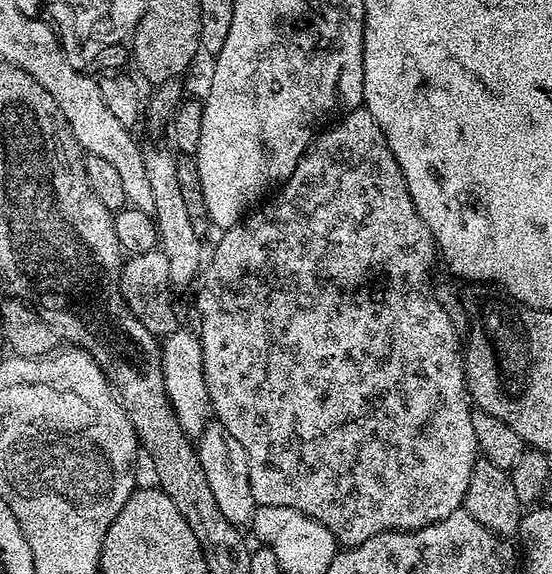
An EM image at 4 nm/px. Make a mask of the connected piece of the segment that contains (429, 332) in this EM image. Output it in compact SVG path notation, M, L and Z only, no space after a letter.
M360 109L348 111L331 126L326 128L328 131L324 135L323 132L316 134L307 154L282 184L280 191L283 192L272 203L264 202L237 225L220 234L223 236L215 252L212 255L210 252L202 268L195 307L199 310L197 334L203 350L205 385L209 389L211 410L232 439L245 449L249 461L249 489L256 504L297 509L313 517L313 521L321 521L321 525L333 533L336 544L348 548L386 531L416 531L460 510L469 489L469 477L475 468L479 446L473 433L473 407L467 393L461 335L453 329L453 321L449 321L435 297L433 279L427 276L431 262L437 259L435 238L425 221L421 221L413 197L409 197L401 165L397 165L397 157L393 157L389 141L385 141L385 133L381 133L381 125L373 121L366 109Z

